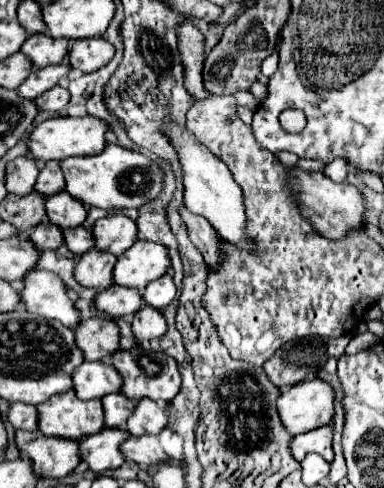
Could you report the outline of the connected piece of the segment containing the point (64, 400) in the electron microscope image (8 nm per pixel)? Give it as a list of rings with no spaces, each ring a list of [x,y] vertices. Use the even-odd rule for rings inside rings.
[[[76,392],[52,396],[46,404],[38,406],[40,432],[46,436],[82,440],[100,432],[104,424],[104,410],[100,400],[78,400]]]

